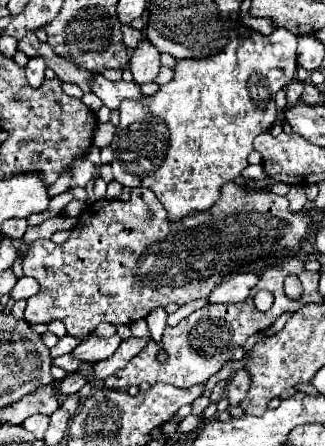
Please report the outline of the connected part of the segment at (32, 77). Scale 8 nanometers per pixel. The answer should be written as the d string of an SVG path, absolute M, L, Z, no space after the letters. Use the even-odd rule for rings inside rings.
M30 57L28 59L28 65L26 65L26 77L28 77L28 83L32 87L40 87L42 81L44 81L44 69L46 69L46 63L42 57Z

